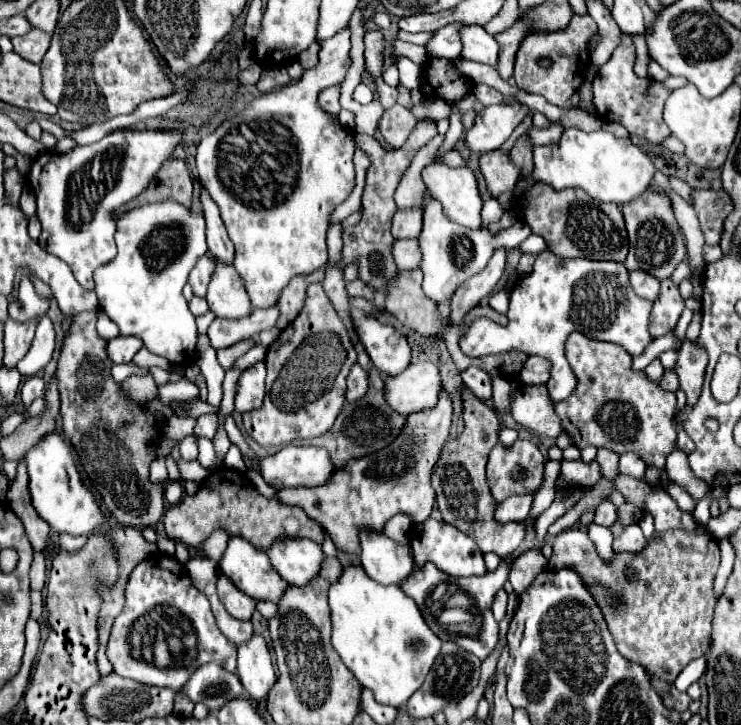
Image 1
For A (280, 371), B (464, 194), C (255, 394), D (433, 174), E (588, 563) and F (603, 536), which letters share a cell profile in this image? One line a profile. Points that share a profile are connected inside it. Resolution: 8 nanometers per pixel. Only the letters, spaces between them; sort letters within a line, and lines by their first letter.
A
B D
C
E
F

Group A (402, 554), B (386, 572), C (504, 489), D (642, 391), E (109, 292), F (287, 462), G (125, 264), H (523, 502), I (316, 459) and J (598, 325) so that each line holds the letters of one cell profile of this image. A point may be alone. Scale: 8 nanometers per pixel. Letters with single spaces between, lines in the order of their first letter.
A B
C
D
E G
F I
H
J

